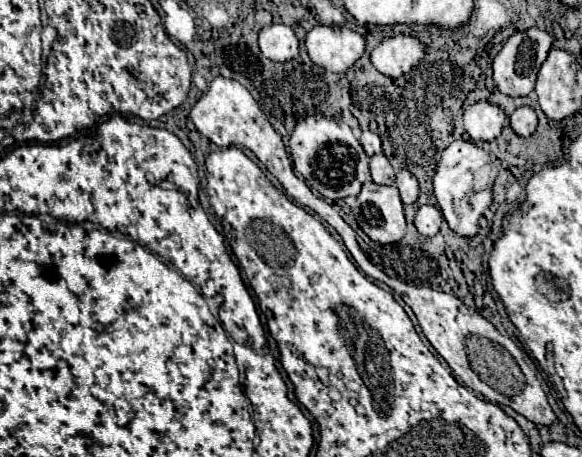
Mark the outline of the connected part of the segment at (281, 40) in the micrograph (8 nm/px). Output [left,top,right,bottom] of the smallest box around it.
[259,24,299,62]

